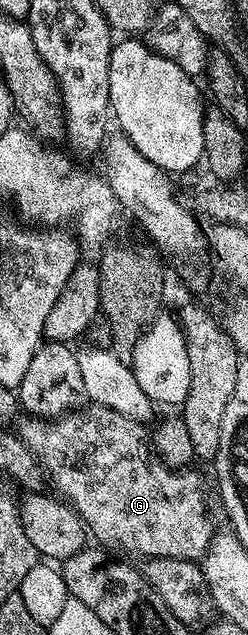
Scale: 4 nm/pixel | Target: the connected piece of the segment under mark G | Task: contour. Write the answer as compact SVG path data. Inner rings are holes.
M92 403L86 404L84 407L78 407L72 411L66 412L64 417L58 417L49 420L43 417L35 417L32 415L24 418L26 421L19 428L19 436L23 444L33 452L38 465L41 466L44 476L53 480L53 485L58 494L68 504L72 505L75 512L80 515L81 520L85 522L86 530L91 534L98 546L104 547L106 550L122 549L125 553L138 553L141 559L152 559L154 557L170 557L176 561L195 561L200 562L205 556L209 545L213 542L215 526L209 518L209 509L205 506L205 485L201 482L199 474L193 470L193 467L184 469L168 469L165 464L157 458L157 454L153 451L150 434L147 432L146 426L142 422L135 419L127 419L127 415L119 415L119 411L111 411L111 407L103 407Z

